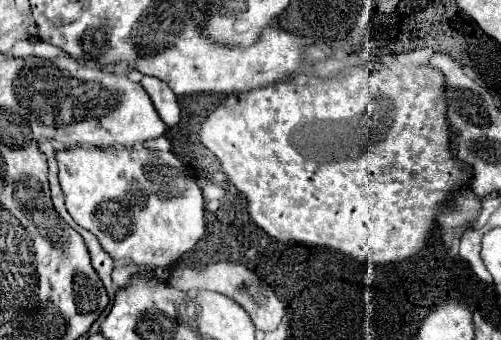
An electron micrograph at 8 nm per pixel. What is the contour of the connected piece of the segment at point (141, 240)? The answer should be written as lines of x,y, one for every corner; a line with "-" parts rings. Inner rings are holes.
79,146
57,152
57,162
67,212
79,226
97,236
99,244
113,260
133,260
133,264
145,268
169,266
201,238
201,228
205,224
201,216
201,188
173,152
131,150
123,146
89,150

